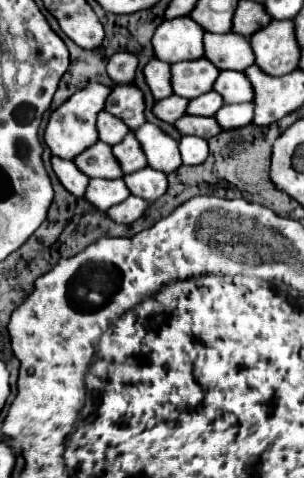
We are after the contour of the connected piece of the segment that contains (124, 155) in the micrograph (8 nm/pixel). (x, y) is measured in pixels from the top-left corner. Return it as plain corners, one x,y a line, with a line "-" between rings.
133,130
119,144
113,146
113,154
119,160
125,174
129,174
133,170
141,170
141,168
147,166
147,158
145,158
145,154
141,150
141,144
137,142

